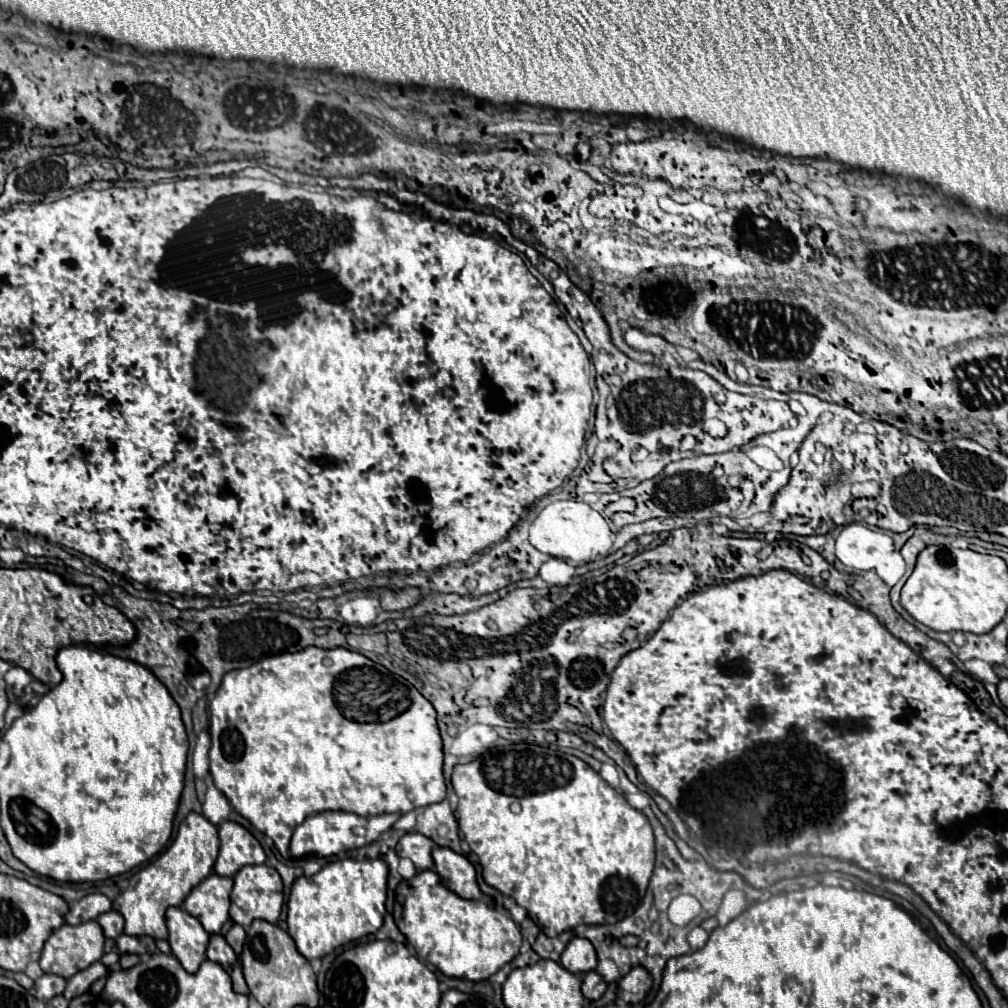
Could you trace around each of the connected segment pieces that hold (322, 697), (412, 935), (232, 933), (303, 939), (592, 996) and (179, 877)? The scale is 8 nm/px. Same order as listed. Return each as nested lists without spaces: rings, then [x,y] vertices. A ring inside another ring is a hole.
[[[307,647],[305,651],[273,655],[251,667],[229,671],[209,703],[209,735],[215,787],[239,815],[273,839],[284,858],[290,857],[289,851],[291,857],[299,859],[327,857],[327,847],[365,847],[387,831],[399,815],[445,799],[443,745],[433,705],[403,677],[389,677],[383,665],[343,647]],[[374,815],[375,831],[368,817]]]
[[[431,869],[399,883],[395,923],[423,961],[429,961],[447,977],[469,981],[483,981],[497,973],[519,953],[523,941],[519,925],[503,907],[483,899],[467,901],[457,897]]]
[[[233,923],[233,927],[225,933],[225,939],[227,939],[227,943],[231,945],[231,949],[239,955],[241,947],[243,947],[243,939],[245,939],[245,929],[243,929],[241,925]]]
[[[381,859],[335,860],[311,879],[299,877],[287,901],[287,932],[305,959],[325,957],[333,949],[375,933],[383,925],[389,867]]]
[[[589,971],[585,977],[583,977],[583,995],[589,999],[589,1001],[597,1001],[605,989],[607,989],[607,983],[605,979],[597,973],[597,971]]]
[[[189,813],[179,825],[179,833],[175,841],[147,867],[137,871],[129,879],[129,887],[113,901],[113,911],[121,913],[125,919],[125,935],[147,935],[157,939],[167,939],[165,927],[165,911],[169,907],[181,907],[185,897],[191,893],[195,885],[199,885],[213,869],[219,851],[217,827],[211,825],[203,815]]]

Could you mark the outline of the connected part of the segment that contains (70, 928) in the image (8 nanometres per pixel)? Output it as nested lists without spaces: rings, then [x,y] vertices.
[[[97,921],[81,923],[81,925],[61,925],[45,941],[39,965],[41,965],[43,973],[53,973],[53,975],[59,975],[63,979],[69,979],[77,971],[87,969],[91,963],[99,961],[103,957],[103,945],[105,945],[105,937],[103,937],[103,931],[101,931]]]

